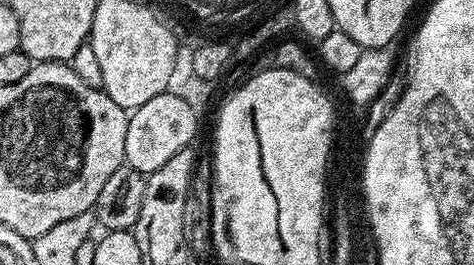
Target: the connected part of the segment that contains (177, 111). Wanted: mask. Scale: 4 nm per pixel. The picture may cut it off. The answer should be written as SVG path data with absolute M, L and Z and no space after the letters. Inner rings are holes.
M164 91L156 94L156 98L144 102L144 106L133 109L128 116L128 134L124 134L125 163L131 168L149 174L160 170L168 158L180 154L180 150L191 147L198 132L199 113L184 102L184 98L176 98L176 94Z

